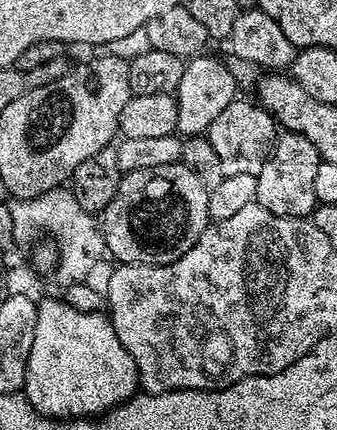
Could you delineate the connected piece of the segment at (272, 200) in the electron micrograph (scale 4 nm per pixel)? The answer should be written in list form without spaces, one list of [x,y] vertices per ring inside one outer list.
[[[282,130],[263,169],[259,169],[256,176],[258,185],[255,190],[255,202],[267,209],[267,213],[275,213],[275,217],[310,218],[319,206],[315,197],[314,182],[315,173],[321,163],[319,149],[315,149],[315,145],[307,141],[307,137],[294,131]]]

